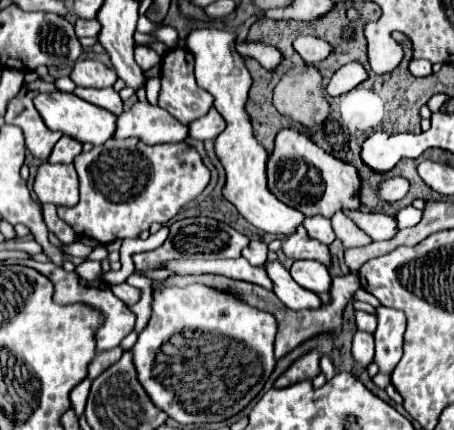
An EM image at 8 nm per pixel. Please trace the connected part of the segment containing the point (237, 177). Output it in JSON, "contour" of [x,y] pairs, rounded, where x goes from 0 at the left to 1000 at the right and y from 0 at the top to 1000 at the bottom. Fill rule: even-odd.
{"contour":[[[430,65],[407,88],[412,112],[430,130],[434,195],[452,205],[460,219],[469,219],[474,251],[500,284],[500,298],[474,321],[474,353],[500,400],[491,456],[562,530],[593,544],[637,549],[667,521],[672,502],[659,488],[628,479],[588,433],[588,372],[593,367],[579,340],[570,340],[570,330],[562,326],[553,284],[540,265],[540,233],[553,205],[553,172],[540,153],[535,130],[518,116],[518,93],[522,93],[518,74],[482,70],[482,65]]]}

